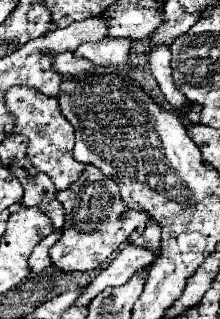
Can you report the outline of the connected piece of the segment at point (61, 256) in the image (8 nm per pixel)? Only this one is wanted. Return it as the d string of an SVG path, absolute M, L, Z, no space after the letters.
M87 166L75 184L71 184L63 192L57 192L57 200L65 208L65 228L61 240L49 250L49 256L51 264L65 274L75 270L97 270L123 242L129 240L133 232L143 232L149 222L143 212L133 212L131 208L125 208L125 204L121 204L115 180L101 174L95 166Z

